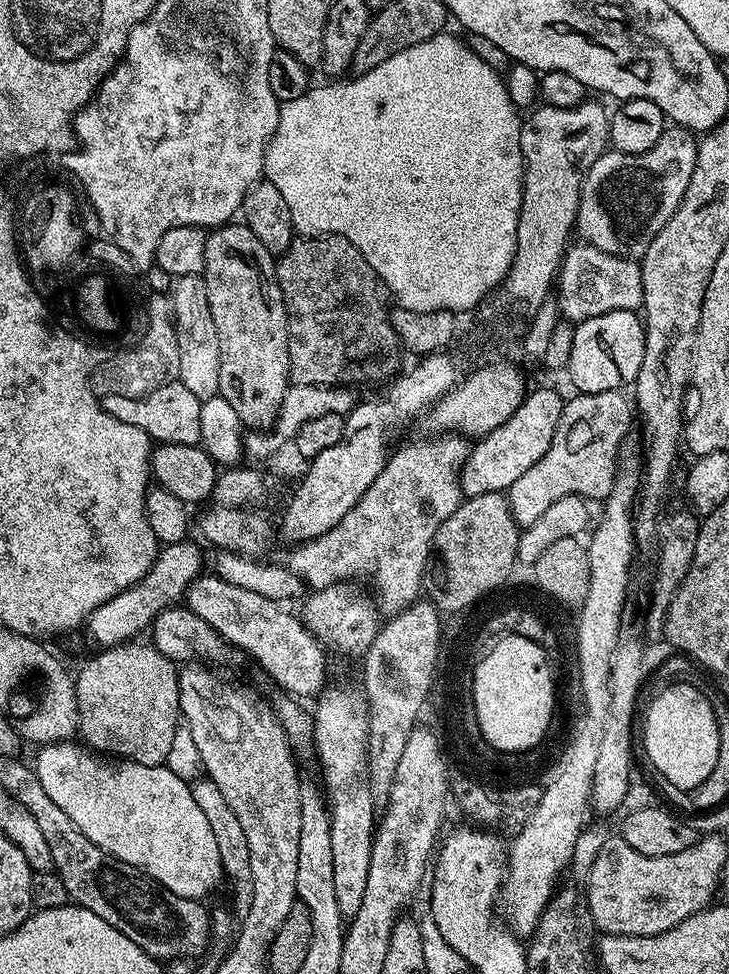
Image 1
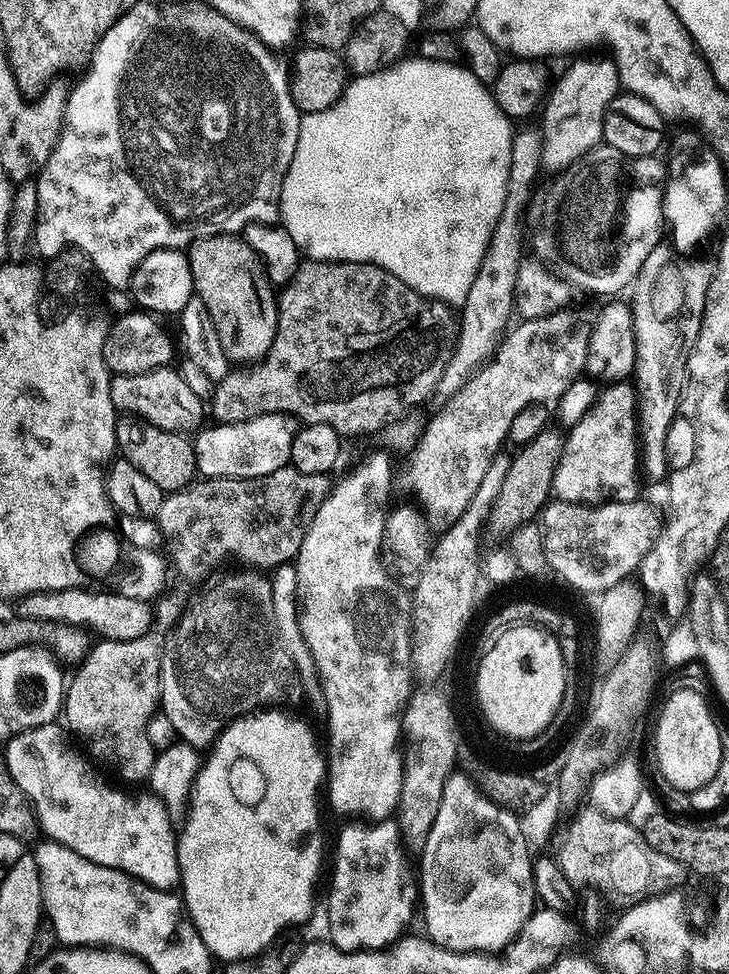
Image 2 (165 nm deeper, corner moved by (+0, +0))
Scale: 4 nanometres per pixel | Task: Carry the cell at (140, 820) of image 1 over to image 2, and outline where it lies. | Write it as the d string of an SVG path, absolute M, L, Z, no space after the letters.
M53 722L13 736L6 744L8 772L28 797L29 804L34 806L38 828L48 835L45 837L49 841L73 848L78 854L82 854L82 858L90 858L90 862L117 868L132 879L155 888L175 889L180 883L180 867L176 853L178 832L175 827L172 829L174 820L168 815L163 801L148 790L138 793L137 796L127 796L126 793L119 792L114 785L107 784L96 773L97 765L91 759L83 755L80 757L74 749L68 748L67 739L69 740L69 737L65 729L59 723Z

